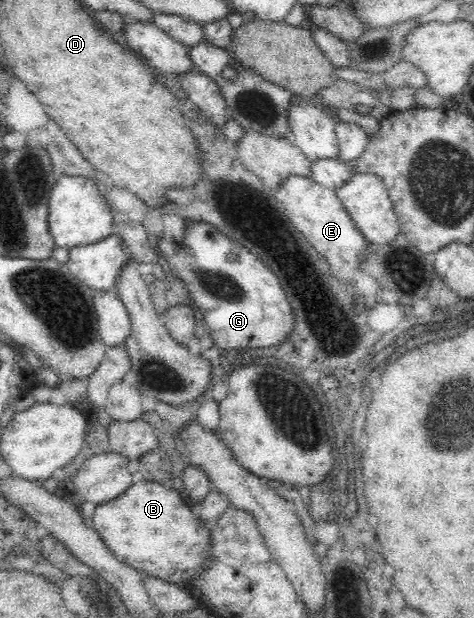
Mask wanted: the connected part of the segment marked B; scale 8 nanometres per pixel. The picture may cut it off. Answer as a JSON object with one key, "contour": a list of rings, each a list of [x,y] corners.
{"contour":[[[135,482],[117,498],[97,505],[93,530],[119,561],[165,582],[193,581],[210,564],[209,526],[195,520],[191,504],[181,494],[158,482]]]}

